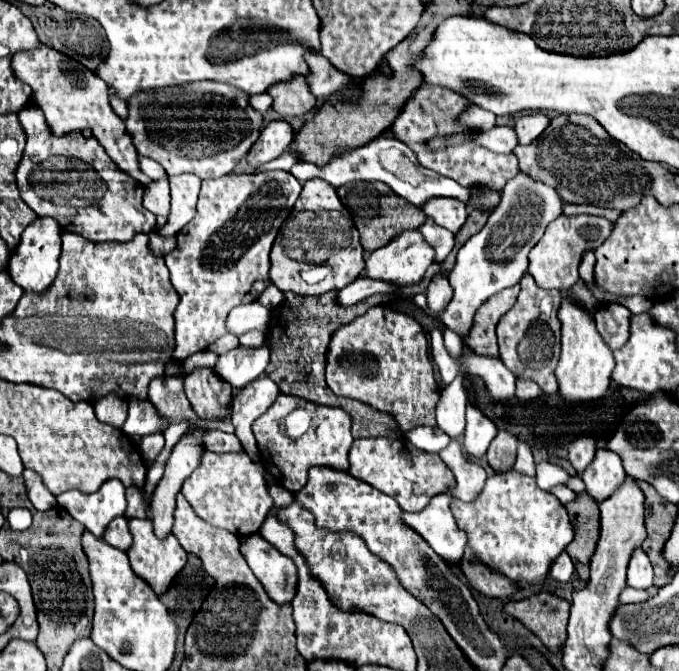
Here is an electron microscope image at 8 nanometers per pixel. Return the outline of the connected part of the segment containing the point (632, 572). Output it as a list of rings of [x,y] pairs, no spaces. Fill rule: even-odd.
[[[636,547],[628,563],[628,585],[634,589],[650,589],[652,587],[652,563],[642,547]]]

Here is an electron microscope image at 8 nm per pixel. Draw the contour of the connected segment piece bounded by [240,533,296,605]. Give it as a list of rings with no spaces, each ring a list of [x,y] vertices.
[[[258,533],[244,537],[240,541],[240,551],[248,567],[276,603],[282,605],[292,601],[296,595],[296,565],[290,557],[270,547],[270,543],[264,541]]]

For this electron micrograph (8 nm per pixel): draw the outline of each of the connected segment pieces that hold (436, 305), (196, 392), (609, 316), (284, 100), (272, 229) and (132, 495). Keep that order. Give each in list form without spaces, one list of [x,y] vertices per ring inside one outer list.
[[[440,273],[430,281],[426,297],[428,297],[428,309],[432,313],[444,311],[444,307],[448,307],[450,299],[452,299],[452,287],[446,279],[446,273]]]
[[[212,367],[194,369],[184,377],[186,397],[200,419],[228,419],[232,403],[232,387],[216,379]]]
[[[606,303],[606,305],[598,307],[594,321],[596,321],[598,333],[602,335],[604,343],[610,347],[610,351],[624,347],[624,343],[630,337],[630,333],[628,333],[630,311],[624,305]]]
[[[292,75],[288,83],[274,83],[274,87],[268,87],[266,93],[274,99],[272,109],[286,119],[302,117],[306,111],[316,107],[316,97],[310,93],[302,75]]]
[[[260,171],[260,173],[230,173],[220,179],[204,179],[196,217],[176,233],[178,247],[166,257],[170,279],[180,295],[176,309],[176,349],[174,359],[186,359],[188,355],[206,349],[226,333],[226,315],[232,307],[252,303],[270,285],[270,247],[278,235],[280,225],[290,215],[296,199],[300,197],[302,185],[288,171]]]
[[[128,487],[126,489],[126,499],[128,499],[126,519],[132,519],[132,517],[144,519],[146,517],[146,507],[148,507],[144,487]]]

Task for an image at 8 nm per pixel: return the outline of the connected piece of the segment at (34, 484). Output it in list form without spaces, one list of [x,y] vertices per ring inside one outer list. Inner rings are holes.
[[[24,469],[22,475],[24,475],[26,485],[28,485],[28,499],[32,501],[32,505],[38,511],[46,511],[46,509],[50,509],[50,507],[56,505],[56,497],[52,493],[48,493],[48,489],[42,485],[40,477],[34,471]]]

